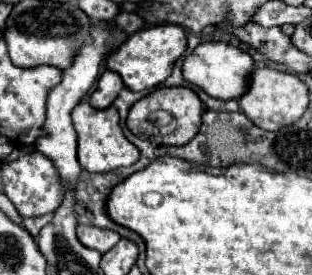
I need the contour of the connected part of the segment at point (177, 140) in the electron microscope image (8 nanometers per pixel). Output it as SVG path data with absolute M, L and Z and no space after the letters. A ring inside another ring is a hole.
M161 86L161 88L153 90L151 94L147 94L145 98L141 98L139 102L135 102L135 104L131 106L129 116L127 116L127 128L129 128L135 136L145 138L145 136L141 134L139 126L147 120L147 116L149 116L151 112L157 112L159 108L165 110L165 112L169 112L169 114L175 118L175 130L173 130L171 134L167 134L167 136L161 136L161 138L159 138L159 136L151 136L149 140L153 140L153 142L157 142L157 144L183 146L183 144L187 144L187 142L197 134L197 130L199 130L199 126L201 126L203 108L201 108L201 100L199 100L197 92L191 90L191 88L165 88L165 86Z

